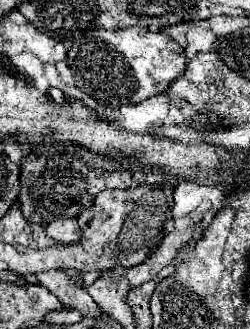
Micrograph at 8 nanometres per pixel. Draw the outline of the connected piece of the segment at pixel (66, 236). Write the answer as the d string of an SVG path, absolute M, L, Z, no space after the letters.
M64 218L64 220L50 222L46 228L46 234L60 244L76 244L82 238L82 230L76 218Z

